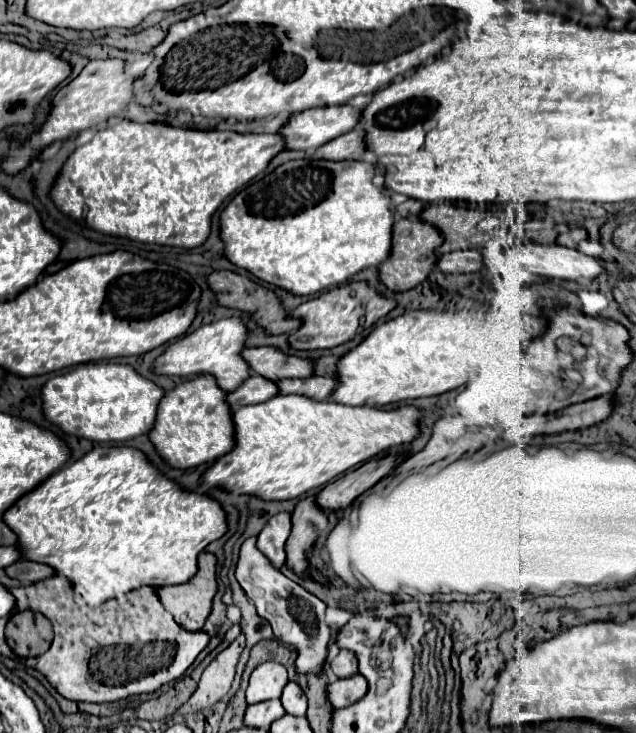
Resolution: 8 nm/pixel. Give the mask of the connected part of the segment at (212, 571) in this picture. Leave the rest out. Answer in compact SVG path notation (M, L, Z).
M200 553L198 573L182 585L170 585L158 589L160 601L172 617L190 631L202 629L208 615L212 613L214 591L218 591L216 581L216 555Z

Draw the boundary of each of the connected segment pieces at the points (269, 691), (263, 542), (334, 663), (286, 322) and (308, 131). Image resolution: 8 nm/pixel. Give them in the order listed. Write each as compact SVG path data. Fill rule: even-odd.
M266 661L258 665L250 675L250 685L246 689L246 701L248 705L276 699L282 695L282 689L288 683L286 667L282 667L276 661Z
M278 513L274 515L266 527L260 531L256 539L256 547L274 563L274 567L282 567L286 563L286 553L284 553L284 543L290 535L290 515L288 513Z
M340 649L340 653L330 659L330 667L336 677L352 677L358 673L356 655L348 649Z
M214 271L210 277L208 277L208 283L210 287L214 289L216 293L216 301L218 305L222 307L232 307L232 309L242 309L242 311L248 311L252 313L254 321L258 321L266 333L272 333L272 335L278 335L278 333L290 333L290 331L296 331L302 323L302 319L296 319L296 317L290 317L286 313L286 309L282 307L278 295L272 291L272 289L266 289L262 285L256 285L252 279L248 277L242 277L234 271Z
M334 105L334 107L318 107L310 111L302 111L290 119L286 127L280 129L280 133L286 139L286 149L304 149L314 151L328 143L330 139L336 139L338 135L344 135L346 131L352 131L362 123L362 107L352 105Z

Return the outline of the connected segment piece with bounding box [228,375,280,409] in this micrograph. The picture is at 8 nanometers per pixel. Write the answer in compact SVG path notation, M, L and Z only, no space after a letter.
M252 375L248 377L236 391L230 393L230 405L232 407L244 407L244 405L252 405L252 403L262 403L266 401L268 397L274 397L278 395L278 385L270 379L260 379L258 375Z

